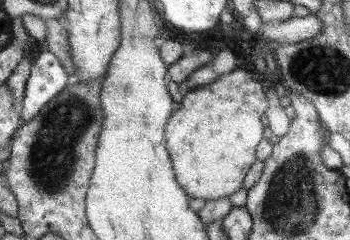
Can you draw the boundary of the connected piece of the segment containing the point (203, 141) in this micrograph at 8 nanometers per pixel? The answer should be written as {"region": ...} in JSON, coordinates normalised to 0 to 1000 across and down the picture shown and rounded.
{"region":[[[683,279],[523,404],[471,554],[486,638],[497,638],[509,754],[531,771],[543,821],[617,838],[691,783],[709,708],[734,667],[731,621],[754,546],[749,488],[763,471],[766,433],[751,346]]]}

